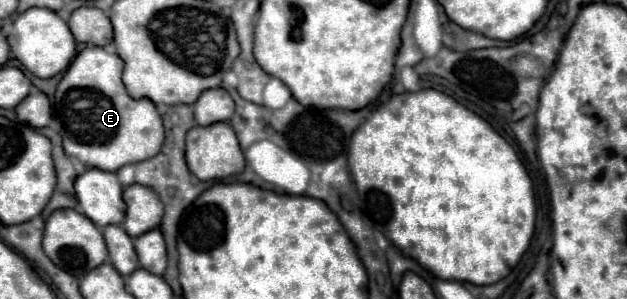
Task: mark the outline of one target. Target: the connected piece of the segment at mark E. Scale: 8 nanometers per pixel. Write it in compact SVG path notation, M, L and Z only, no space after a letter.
M84 48L64 78L60 80L54 96L54 116L62 124L62 144L68 156L76 156L82 164L94 166L106 172L116 172L124 164L134 164L156 156L164 144L162 118L150 100L134 100L128 96L122 84L122 60L116 54L108 54L104 48Z

